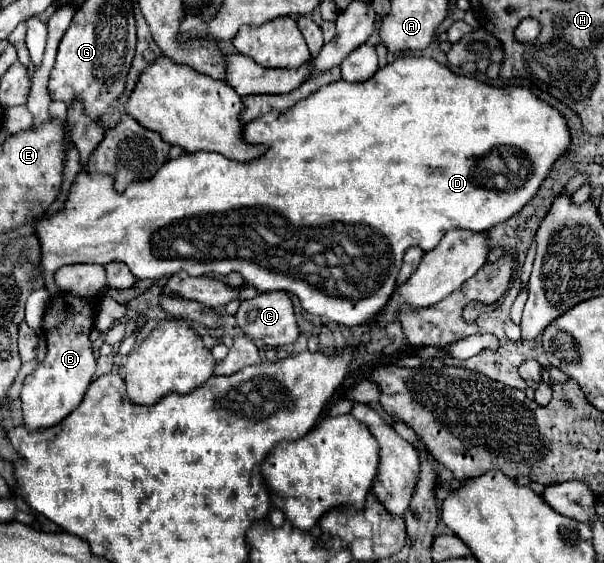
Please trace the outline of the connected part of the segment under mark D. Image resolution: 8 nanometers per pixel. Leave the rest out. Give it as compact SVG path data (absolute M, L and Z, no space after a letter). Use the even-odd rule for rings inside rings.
M399 57L387 67L379 69L375 77L363 83L347 83L339 79L319 89L319 93L313 93L311 97L307 97L307 101L299 101L299 105L295 105L287 113L267 113L259 117L257 121L245 125L243 133L245 133L245 139L249 139L251 143L263 143L269 147L269 151L249 163L239 163L215 152L199 151L191 155L181 155L177 159L169 159L167 165L159 169L157 177L147 179L147 181L135 181L135 185L129 185L125 193L117 193L113 189L111 177L89 175L87 171L79 173L70 189L65 209L55 213L53 217L43 217L37 225L39 241L43 241L41 263L45 267L45 283L47 283L45 287L49 289L49 293L61 291L53 283L53 273L59 267L69 265L69 263L107 265L111 261L123 261L127 263L127 267L137 279L161 279L161 277L177 275L179 271L185 271L193 277L215 273L215 271L219 275L239 271L245 283L257 287L259 291L295 293L303 309L311 315L327 317L329 321L343 323L347 327L365 325L385 307L385 301L389 301L395 289L395 279L401 269L405 249L415 247L415 245L421 249L433 249L449 229L469 229L473 233L485 233L505 223L507 219L517 215L537 195L541 183L545 181L545 177L549 175L557 159L563 157L563 153L567 153L571 145L571 133L569 133L565 115L559 109L551 107L547 101L535 97L531 89L523 85L495 87L495 85L481 83L473 77L455 75L453 71L449 71L447 67L439 65L435 59L429 59L429 57ZM509 155L515 155L513 159L519 159L517 169L513 167L513 159Z

